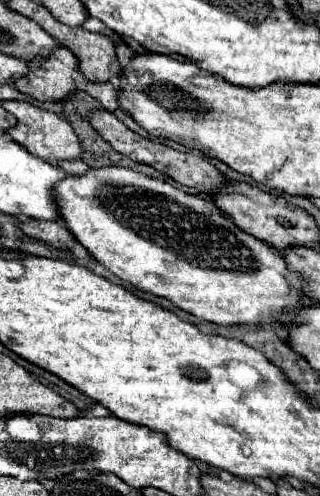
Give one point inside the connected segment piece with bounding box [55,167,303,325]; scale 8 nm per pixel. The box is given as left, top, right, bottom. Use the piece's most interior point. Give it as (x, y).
(176, 245)

